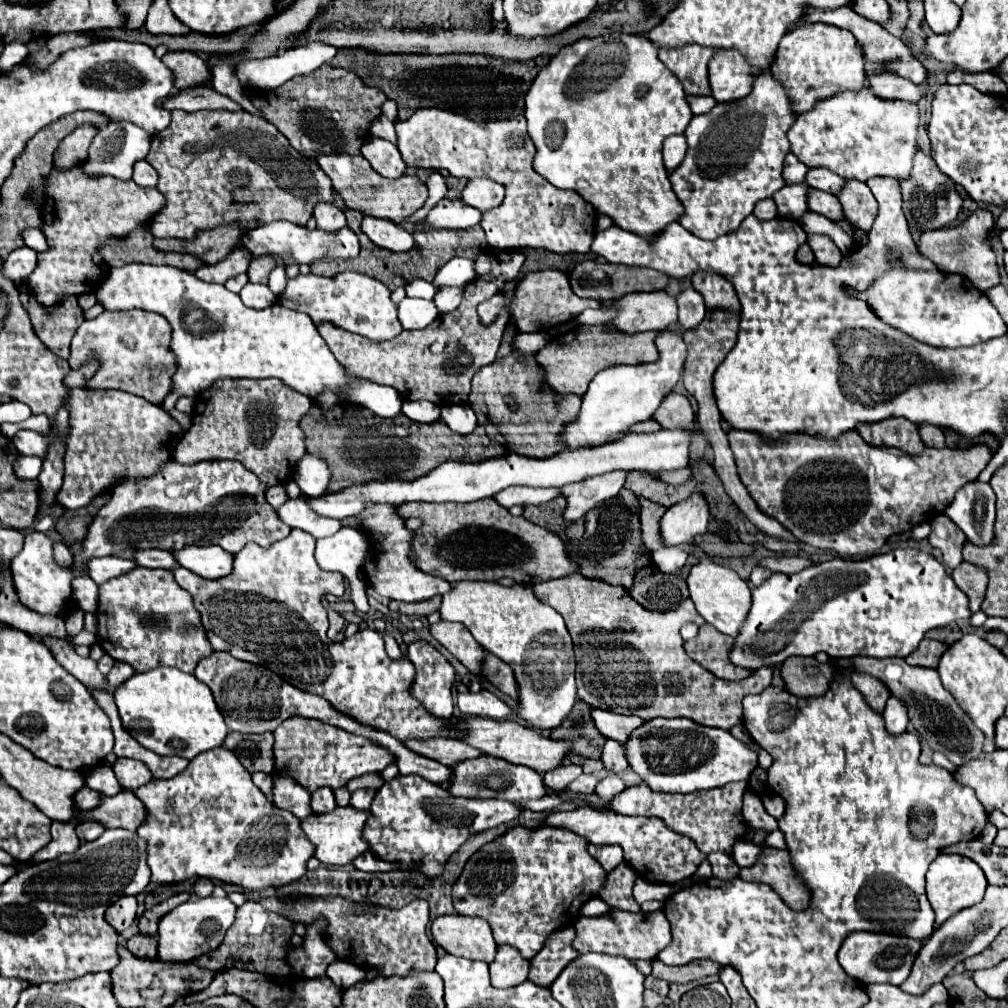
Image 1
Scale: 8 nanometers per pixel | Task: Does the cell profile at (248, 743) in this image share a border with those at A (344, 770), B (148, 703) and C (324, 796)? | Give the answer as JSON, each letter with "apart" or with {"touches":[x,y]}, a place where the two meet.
{"A":{"touches":[272,751]},"B":{"touches":[226,737]},"C":"apart"}

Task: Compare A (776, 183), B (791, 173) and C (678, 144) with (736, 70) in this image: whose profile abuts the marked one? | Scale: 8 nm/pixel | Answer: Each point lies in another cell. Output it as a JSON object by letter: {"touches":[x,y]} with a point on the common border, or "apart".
{"A":{"touches":[741,97]},"B":"apart","C":"apart"}

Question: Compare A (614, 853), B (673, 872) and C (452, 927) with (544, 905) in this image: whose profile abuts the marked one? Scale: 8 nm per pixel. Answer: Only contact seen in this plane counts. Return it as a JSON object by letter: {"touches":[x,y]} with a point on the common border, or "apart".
{"A":{"touches":[596,859]},"B":{"touches":[567,829]},"C":{"touches":[484,920]}}

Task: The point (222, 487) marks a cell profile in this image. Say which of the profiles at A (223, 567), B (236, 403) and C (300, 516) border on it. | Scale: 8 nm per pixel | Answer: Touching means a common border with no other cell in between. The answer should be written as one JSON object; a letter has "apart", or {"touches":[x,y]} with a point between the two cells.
{"A":{"touches":[207,544]},"B":{"touches":[225,459]},"C":{"touches":[281,520]}}

